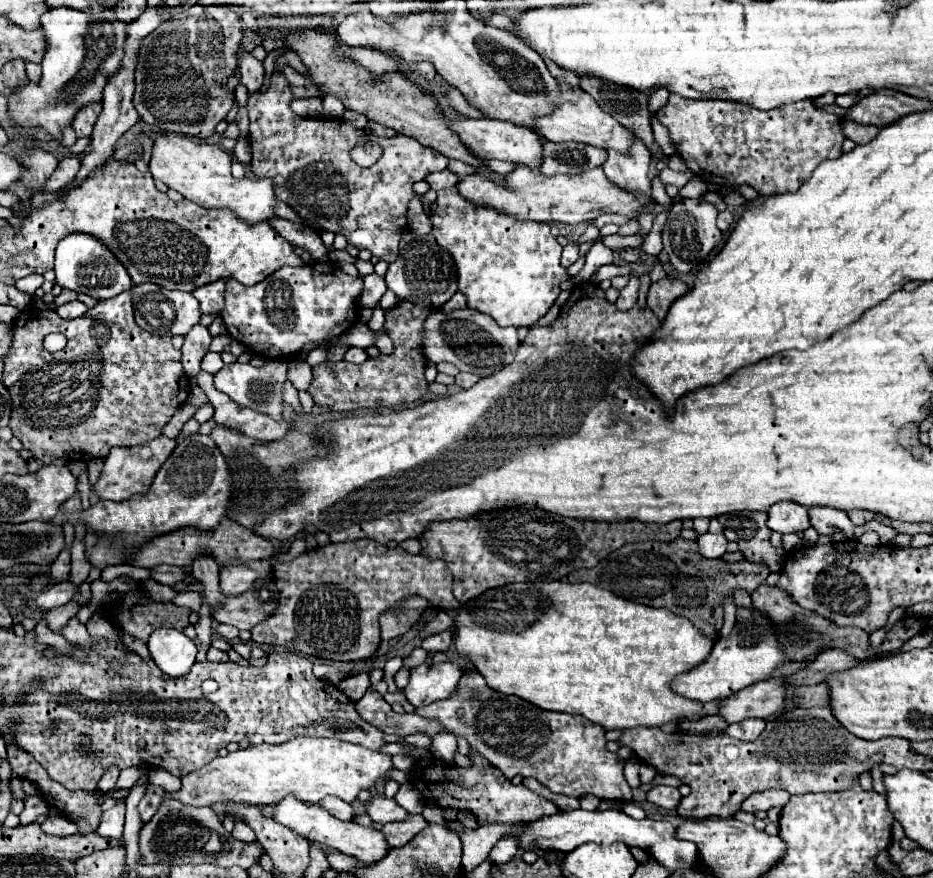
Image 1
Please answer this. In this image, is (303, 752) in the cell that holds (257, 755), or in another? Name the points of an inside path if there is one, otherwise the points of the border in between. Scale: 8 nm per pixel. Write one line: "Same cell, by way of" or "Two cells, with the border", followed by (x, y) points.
Same cell, by way of (275, 764)

